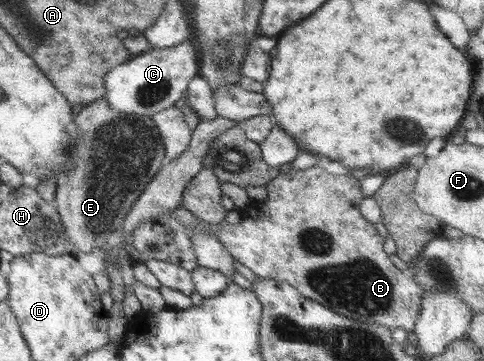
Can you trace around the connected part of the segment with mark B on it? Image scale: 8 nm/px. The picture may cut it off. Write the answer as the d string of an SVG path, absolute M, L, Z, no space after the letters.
M318 166L308 167L307 169L292 168L285 173L279 174L271 179L266 185L267 197L264 201L253 201L244 209L238 209L241 216L241 222L237 224L230 224L226 221L219 224L208 224L207 227L211 229L213 236L230 252L234 259L237 259L242 265L251 269L252 272L260 279L276 279L279 282L286 282L292 287L295 287L304 297L321 303L324 307L329 307L332 311L343 315L344 317L355 319L360 323L375 323L393 329L405 329L406 331L414 331L415 321L418 319L418 314L421 310L421 301L423 300L423 289L420 288L413 281L413 277L409 272L404 272L398 267L394 266L390 260L388 253L384 252L382 245L384 240L382 236L376 232L376 228L372 223L366 221L359 210L361 201L365 198L360 189L360 181L352 174L333 175L324 168Z

